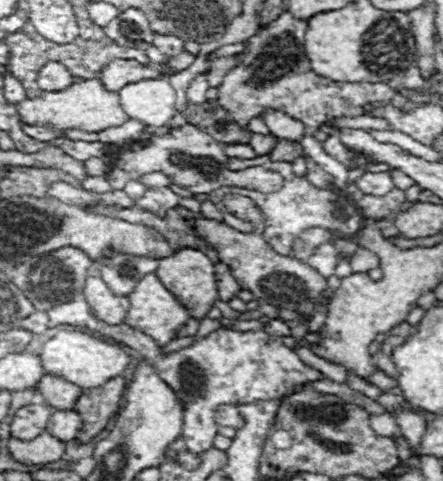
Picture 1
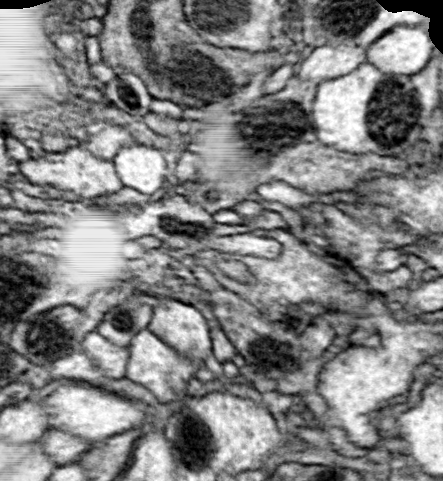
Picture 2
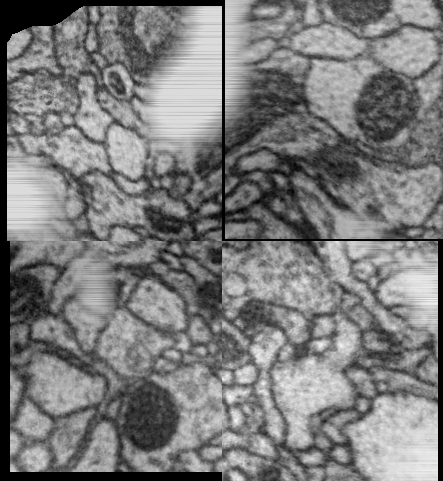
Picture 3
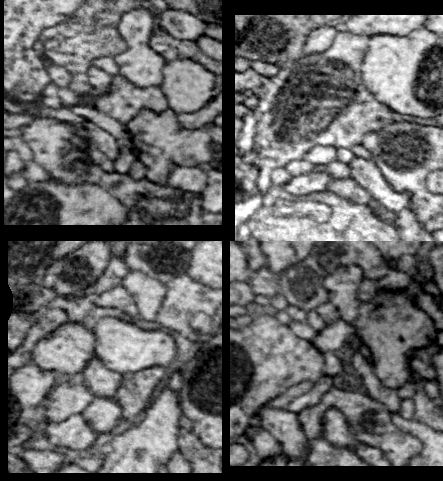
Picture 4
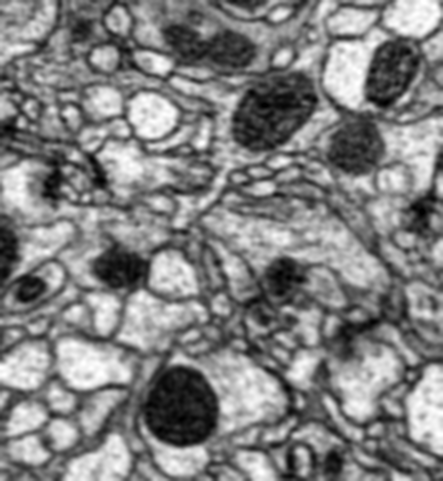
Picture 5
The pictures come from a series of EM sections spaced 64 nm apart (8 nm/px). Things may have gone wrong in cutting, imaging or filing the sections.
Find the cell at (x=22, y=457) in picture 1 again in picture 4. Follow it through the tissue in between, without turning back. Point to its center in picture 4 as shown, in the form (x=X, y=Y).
(x=75, y=434)

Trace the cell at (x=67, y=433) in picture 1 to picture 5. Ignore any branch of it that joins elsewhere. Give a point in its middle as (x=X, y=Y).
(x=65, y=432)

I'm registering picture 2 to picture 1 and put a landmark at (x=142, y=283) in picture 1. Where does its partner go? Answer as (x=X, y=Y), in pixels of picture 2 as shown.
(x=138, y=337)

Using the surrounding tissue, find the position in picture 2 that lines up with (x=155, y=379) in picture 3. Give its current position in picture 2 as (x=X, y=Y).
(x=193, y=404)

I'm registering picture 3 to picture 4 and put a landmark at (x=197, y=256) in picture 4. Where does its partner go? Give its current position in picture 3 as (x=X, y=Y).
(x=136, y=290)

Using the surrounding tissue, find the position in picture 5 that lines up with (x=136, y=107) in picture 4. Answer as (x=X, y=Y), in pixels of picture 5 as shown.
(x=103, y=138)

